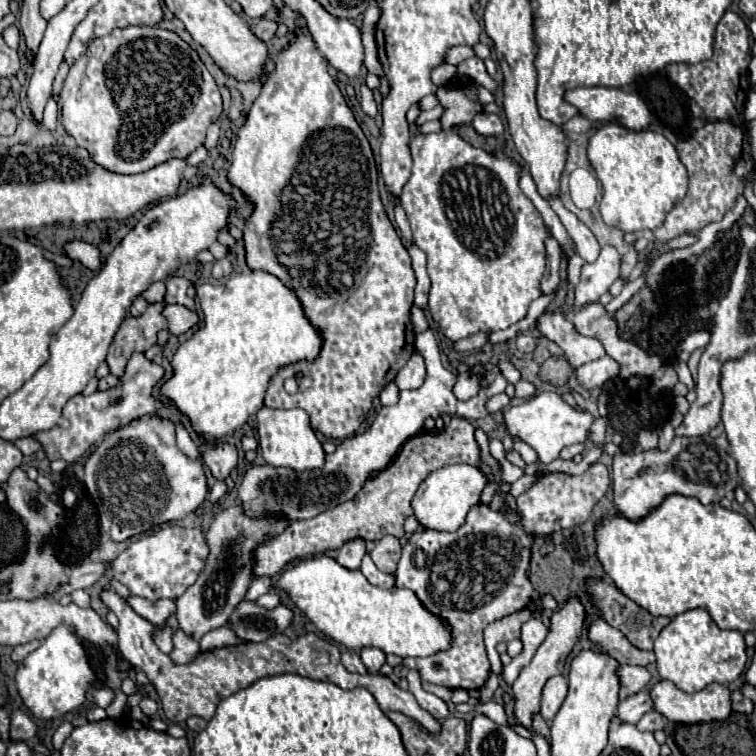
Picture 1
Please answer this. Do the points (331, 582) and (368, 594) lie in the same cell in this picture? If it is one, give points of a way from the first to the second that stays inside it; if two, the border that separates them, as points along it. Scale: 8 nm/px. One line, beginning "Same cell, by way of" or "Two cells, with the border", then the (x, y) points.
Same cell, by way of (330, 591)

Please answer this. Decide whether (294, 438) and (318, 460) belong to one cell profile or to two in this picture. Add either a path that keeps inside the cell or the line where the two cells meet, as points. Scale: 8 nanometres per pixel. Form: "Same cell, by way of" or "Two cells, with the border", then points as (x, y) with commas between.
Same cell, by way of (307, 463)

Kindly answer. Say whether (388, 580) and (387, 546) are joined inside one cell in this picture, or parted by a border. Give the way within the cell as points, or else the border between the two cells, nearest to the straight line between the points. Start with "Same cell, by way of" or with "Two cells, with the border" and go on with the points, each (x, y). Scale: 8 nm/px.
Two cells, with the border (368, 552), (370, 554), (370, 557), (372, 558), (372, 561), (374, 561), (376, 567), (378, 567), (380, 571), (383, 571), (385, 574), (395, 575)

